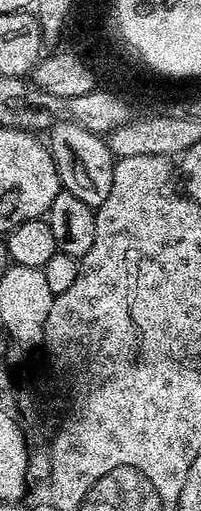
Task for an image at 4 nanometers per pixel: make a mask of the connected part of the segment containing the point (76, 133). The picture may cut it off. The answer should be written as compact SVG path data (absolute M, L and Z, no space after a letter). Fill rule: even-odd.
M72 120L54 121L47 134L47 145L55 160L55 168L59 172L59 180L63 189L71 192L71 196L79 196L83 204L98 207L111 196L113 183L114 156L109 150L109 143L104 137Z

